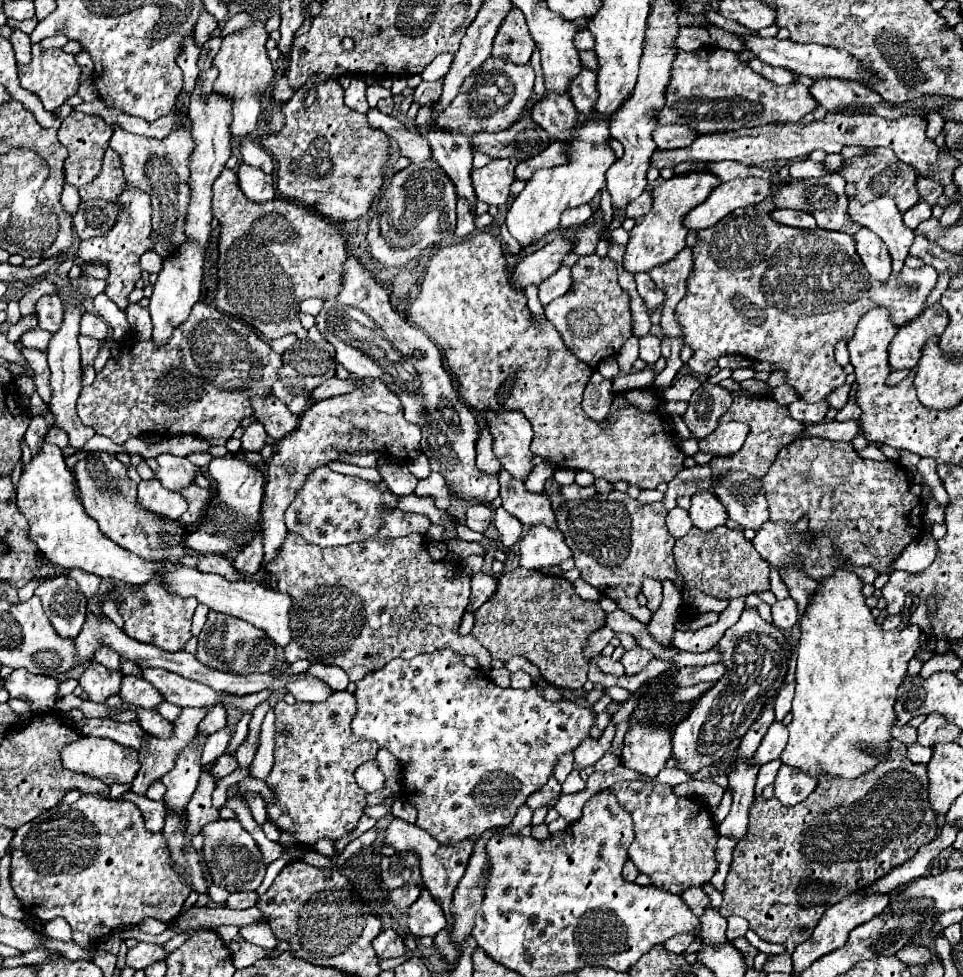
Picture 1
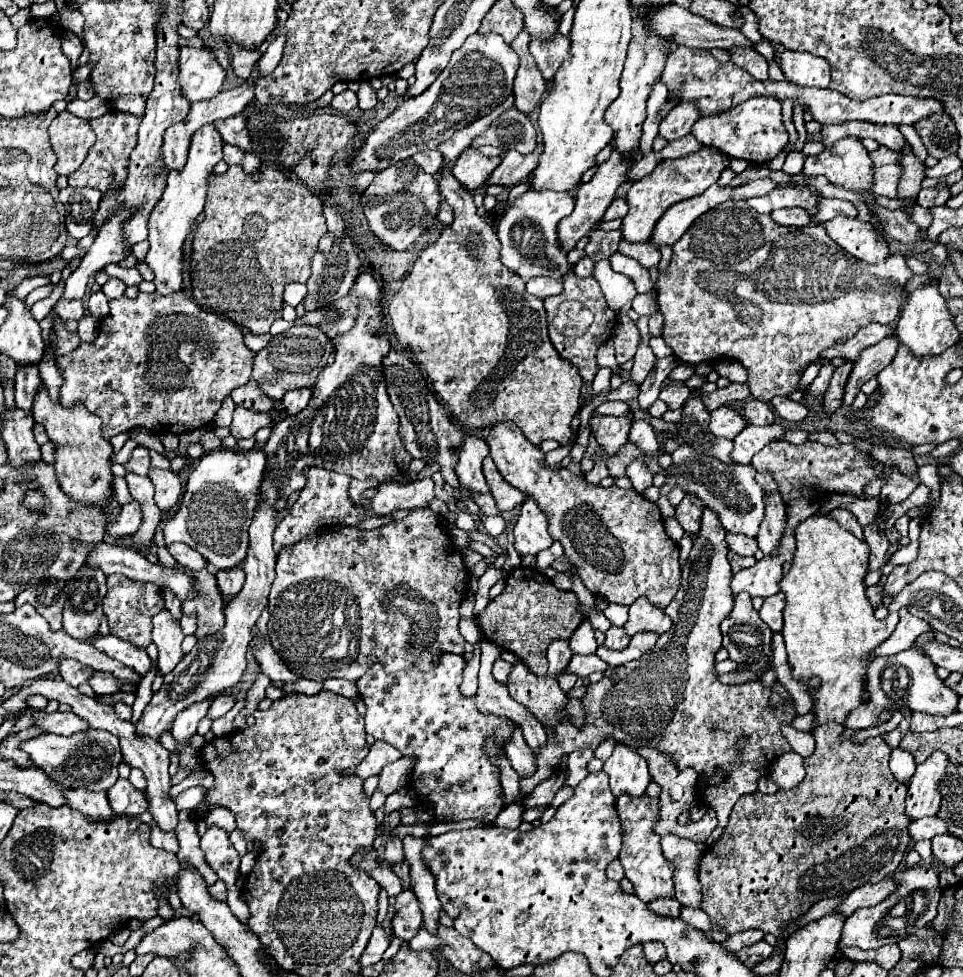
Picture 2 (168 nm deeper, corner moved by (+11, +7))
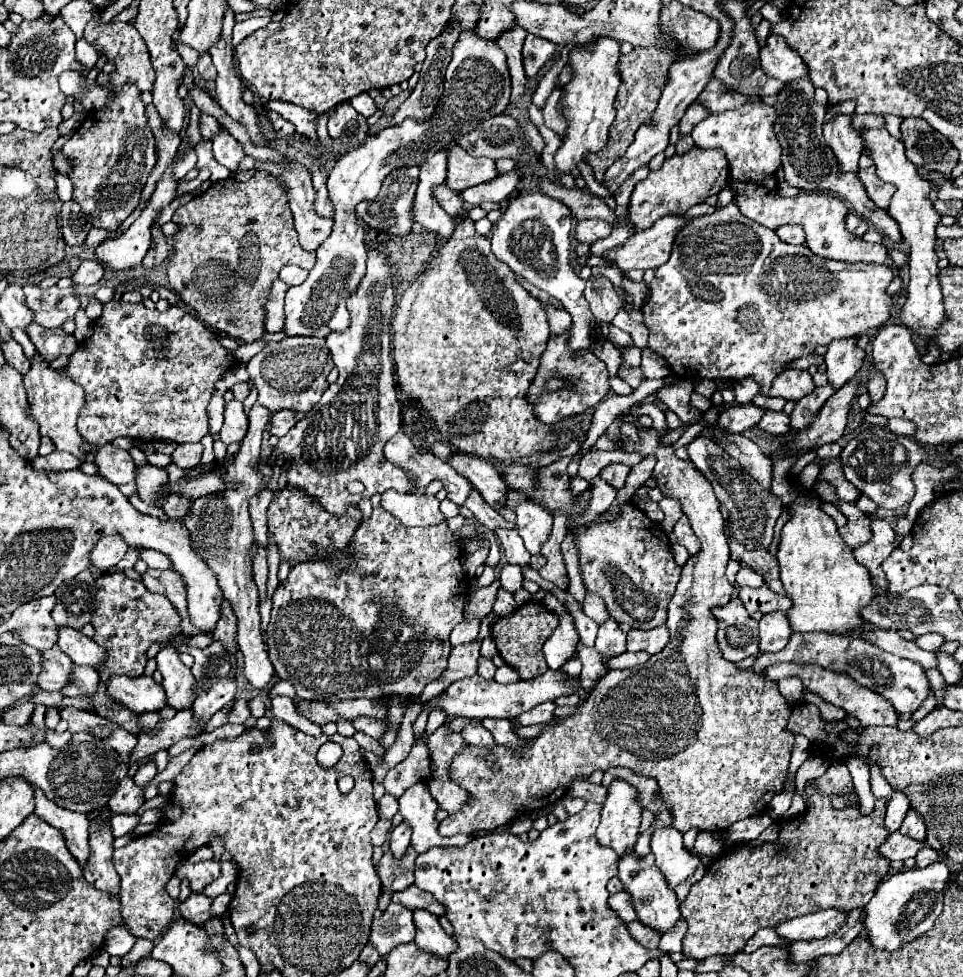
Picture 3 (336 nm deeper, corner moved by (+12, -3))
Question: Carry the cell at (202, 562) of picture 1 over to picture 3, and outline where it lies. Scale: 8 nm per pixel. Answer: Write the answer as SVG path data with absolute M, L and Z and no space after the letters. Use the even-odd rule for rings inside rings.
M143 549L139 553L139 557L151 567L151 569L171 569L171 561L167 555L159 553L159 551L151 551L151 549Z

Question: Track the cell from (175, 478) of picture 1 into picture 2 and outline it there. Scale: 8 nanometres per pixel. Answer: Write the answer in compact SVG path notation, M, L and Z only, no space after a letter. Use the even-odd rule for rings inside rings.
M136 447L132 451L132 459L128 461L126 469L138 475L146 475L150 469L150 451L146 447Z

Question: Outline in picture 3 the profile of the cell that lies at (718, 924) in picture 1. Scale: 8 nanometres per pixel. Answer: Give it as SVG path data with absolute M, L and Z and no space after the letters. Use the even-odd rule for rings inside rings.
M673 827L653 831L651 851L657 857L657 867L671 887L683 883L699 867L699 859L683 847L683 835Z

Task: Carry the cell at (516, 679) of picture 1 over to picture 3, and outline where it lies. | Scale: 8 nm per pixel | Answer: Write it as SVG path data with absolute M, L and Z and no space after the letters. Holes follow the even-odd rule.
M479 657L477 673L479 673L483 679L493 679L493 675L495 675L495 665L493 665L493 661L487 659L487 657Z

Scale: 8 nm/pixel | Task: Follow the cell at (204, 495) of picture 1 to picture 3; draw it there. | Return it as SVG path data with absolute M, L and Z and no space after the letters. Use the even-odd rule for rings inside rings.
M141 465L135 471L135 485L139 497L149 503L149 505L163 505L165 495L165 485L167 483L167 471L155 465Z

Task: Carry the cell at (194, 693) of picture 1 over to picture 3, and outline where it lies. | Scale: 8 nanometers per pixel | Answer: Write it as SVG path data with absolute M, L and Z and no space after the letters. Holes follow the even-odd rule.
M59 627L57 645L71 657L75 665L89 665L93 669L103 667L105 651L93 639L81 635L71 627Z

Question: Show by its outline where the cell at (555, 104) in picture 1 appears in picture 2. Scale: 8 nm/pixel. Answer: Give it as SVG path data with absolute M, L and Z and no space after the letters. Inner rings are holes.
M520 31L516 41L512 41L512 45L510 45L520 55L520 69L514 79L516 109L520 109L526 115L530 115L540 105L540 101L546 93L546 81L544 81L540 69L536 69L536 61L532 57L532 53L528 53L528 43L530 43L528 33Z

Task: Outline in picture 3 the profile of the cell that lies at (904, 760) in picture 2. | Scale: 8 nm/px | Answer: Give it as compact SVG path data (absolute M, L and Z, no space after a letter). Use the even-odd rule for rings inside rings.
M895 791L893 799L887 805L887 815L885 815L885 827L889 833L895 833L895 829L901 827L907 811L909 811L909 799L903 793Z

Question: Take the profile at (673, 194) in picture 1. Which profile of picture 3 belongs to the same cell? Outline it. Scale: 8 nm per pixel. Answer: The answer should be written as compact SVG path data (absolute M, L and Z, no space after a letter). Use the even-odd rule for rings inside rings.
M693 147L683 155L673 155L665 163L639 181L631 193L629 201L629 221L635 225L635 231L649 229L657 219L665 215L685 213L689 207L703 203L709 195L717 195L729 183L729 165L727 157L719 149L699 149Z

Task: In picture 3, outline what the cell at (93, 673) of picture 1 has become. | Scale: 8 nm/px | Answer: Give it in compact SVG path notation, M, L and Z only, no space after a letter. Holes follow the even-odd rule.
M51 647L47 651L41 651L43 655L43 667L39 673L39 683L43 691L61 691L69 683L69 673L73 669L73 663L59 647Z

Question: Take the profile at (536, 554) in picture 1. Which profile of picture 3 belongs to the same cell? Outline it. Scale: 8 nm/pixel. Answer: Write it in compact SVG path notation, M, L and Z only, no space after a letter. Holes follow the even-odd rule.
M535 501L519 503L515 513L517 513L517 533L525 541L527 551L531 555L539 553L541 545L549 539L553 527L553 513Z

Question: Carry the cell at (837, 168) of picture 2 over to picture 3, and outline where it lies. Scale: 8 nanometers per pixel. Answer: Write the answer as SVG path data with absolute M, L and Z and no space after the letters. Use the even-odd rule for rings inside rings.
M835 115L823 125L823 137L833 149L841 173L859 171L859 157L863 151L863 141L859 131L851 125L851 115Z

